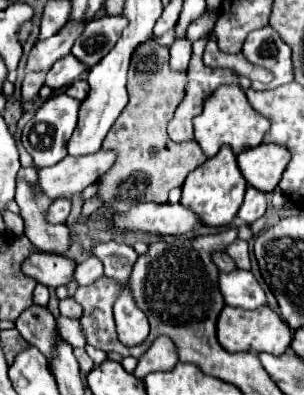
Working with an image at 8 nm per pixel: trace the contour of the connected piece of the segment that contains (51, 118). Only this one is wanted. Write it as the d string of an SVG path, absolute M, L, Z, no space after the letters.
M56 93L26 123L26 127L22 131L22 143L24 143L26 151L32 155L32 161L38 169L56 165L58 161L62 161L68 155L66 153L66 143L68 143L68 139L70 139L70 135L76 127L78 109L80 109L80 101L68 97L66 93Z

